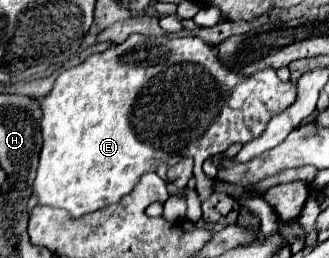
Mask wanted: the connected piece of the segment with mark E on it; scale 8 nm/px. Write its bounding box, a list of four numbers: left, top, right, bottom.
[34,34,296,218]

